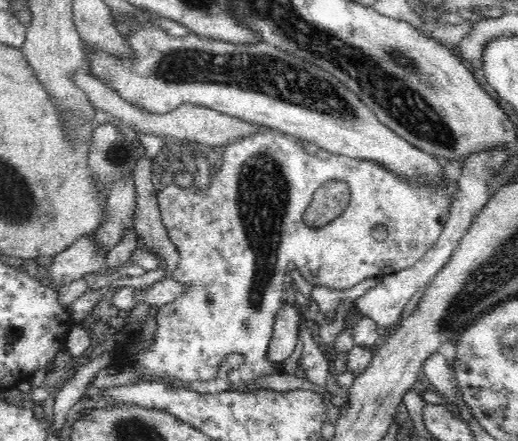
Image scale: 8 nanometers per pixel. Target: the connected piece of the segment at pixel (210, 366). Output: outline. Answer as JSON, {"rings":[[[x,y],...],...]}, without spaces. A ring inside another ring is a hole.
{"rings":[[[260,131],[247,136],[246,138],[237,139],[232,143],[228,143],[224,147],[223,163],[220,170],[212,177],[212,184],[210,188],[204,190],[198,190],[196,185],[193,185],[189,189],[182,189],[177,187],[176,183],[170,184],[163,191],[157,195],[157,201],[159,211],[163,225],[166,227],[168,236],[176,249],[179,251],[180,259],[179,266],[173,272],[173,278],[176,282],[180,282],[186,286],[185,293],[175,302],[164,305],[162,308],[153,312],[158,320],[158,329],[151,344],[146,344],[142,340],[141,332],[136,332],[133,336],[127,339],[126,342],[119,345],[119,349],[116,349],[114,355],[112,355],[112,366],[119,369],[128,369],[128,367],[135,367],[137,373],[143,375],[145,381],[150,379],[157,379],[158,382],[164,383],[164,379],[171,379],[171,381],[181,381],[181,383],[196,383],[196,381],[209,382],[215,380],[218,377],[218,369],[222,365],[222,359],[229,353],[241,353],[244,357],[244,363],[238,367],[238,369],[231,370],[228,373],[228,380],[232,382],[232,389],[240,390],[240,392],[249,392],[250,390],[258,390],[263,387],[255,387],[253,383],[255,379],[266,374],[271,374],[276,370],[282,370],[283,364],[273,365],[271,361],[266,357],[266,352],[273,334],[274,321],[276,315],[280,312],[280,309],[285,305],[284,299],[282,299],[282,293],[284,293],[284,276],[286,276],[286,266],[288,263],[294,263],[299,269],[301,275],[312,285],[326,285],[328,288],[336,290],[345,290],[358,283],[362,283],[365,279],[370,277],[383,277],[396,273],[397,271],[408,269],[412,267],[425,253],[428,251],[434,243],[438,241],[444,227],[446,226],[448,213],[451,211],[452,194],[451,189],[447,187],[425,187],[425,185],[415,185],[411,181],[407,181],[404,177],[399,177],[396,173],[387,171],[387,167],[379,165],[376,161],[358,160],[348,156],[339,156],[332,154],[329,158],[324,160],[319,159],[317,156],[308,154],[304,150],[302,141],[297,141],[291,136],[279,133],[278,131]],[[328,181],[344,181],[351,192],[350,206],[340,215],[333,219],[331,224],[324,225],[324,227],[309,227],[304,222],[304,213],[306,209],[311,205],[315,192],[322,187],[324,183]],[[377,225],[386,226],[388,229],[388,237],[384,241],[376,241],[372,236],[373,229]]]}

